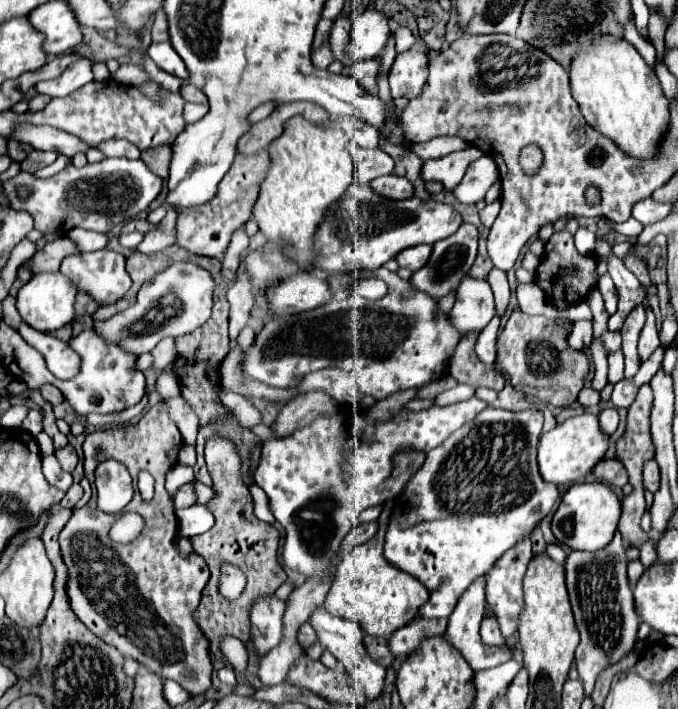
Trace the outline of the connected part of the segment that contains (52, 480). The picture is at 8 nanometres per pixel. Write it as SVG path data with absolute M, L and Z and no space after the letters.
M45 455L43 457L43 475L49 481L49 485L53 485L53 487L57 487L61 491L67 491L71 487L71 483L73 483L71 475L61 469L55 455Z

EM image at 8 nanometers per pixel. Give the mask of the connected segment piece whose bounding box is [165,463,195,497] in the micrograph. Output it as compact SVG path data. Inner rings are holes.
M181 463L173 465L173 467L167 471L167 483L165 483L169 495L173 497L173 493L175 493L181 485L189 483L193 477L195 477L195 475L193 475L193 469L191 469L191 467L181 465Z

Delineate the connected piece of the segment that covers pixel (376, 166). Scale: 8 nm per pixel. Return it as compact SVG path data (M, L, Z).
M355 145L351 149L353 177L359 183L371 183L375 177L393 173L393 159L381 149L363 149Z

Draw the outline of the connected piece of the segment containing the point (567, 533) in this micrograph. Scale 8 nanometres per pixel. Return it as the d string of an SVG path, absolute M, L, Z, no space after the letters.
M575 483L563 495L559 509L551 519L551 531L561 545L573 551L599 551L615 535L621 517L621 501L605 483Z

